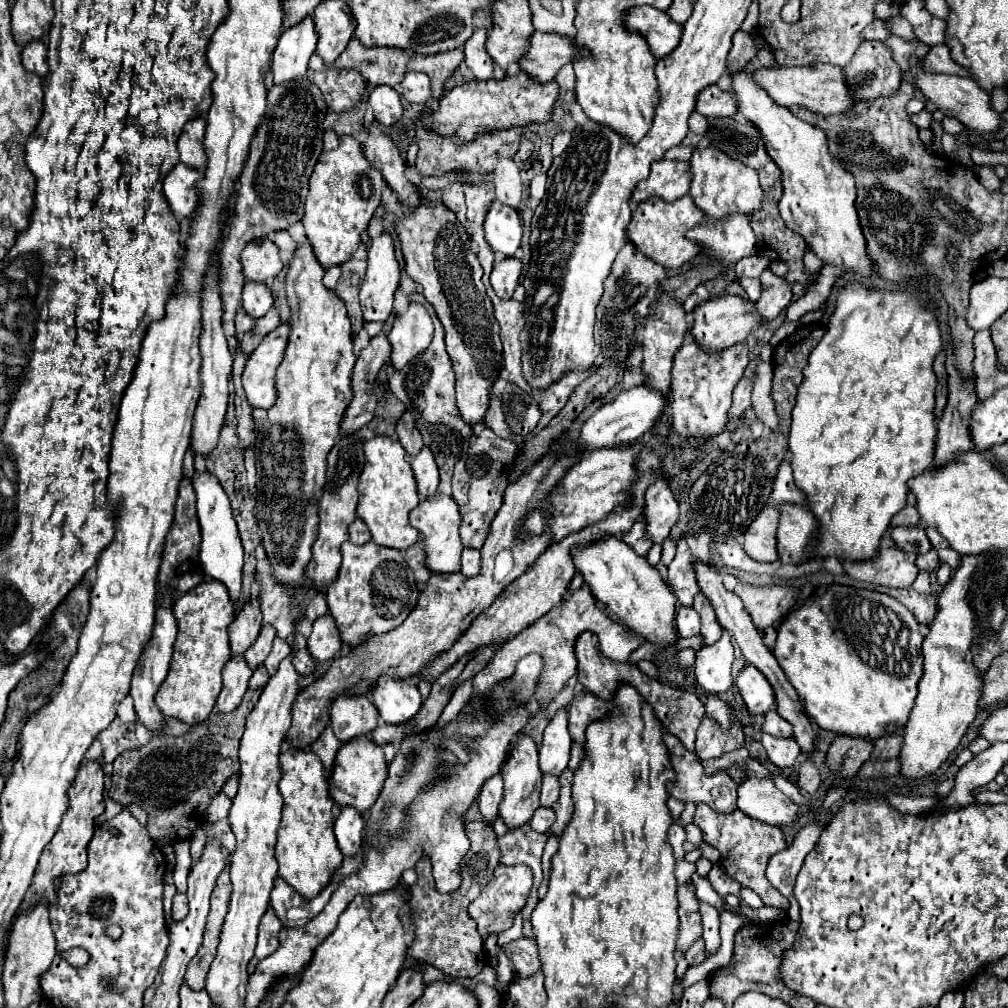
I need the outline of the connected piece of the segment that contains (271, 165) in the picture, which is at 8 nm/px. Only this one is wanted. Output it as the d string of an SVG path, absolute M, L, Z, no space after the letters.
M306 77L284 81L280 85L272 85L266 97L266 113L262 123L256 129L256 135L250 143L250 153L244 163L240 175L240 189L236 193L234 213L228 225L228 237L224 237L220 249L220 291L222 291L222 305L224 317L222 327L234 357L232 365L232 383L234 383L234 405L236 405L236 419L238 419L238 441L240 449L252 449L254 445L254 419L252 407L244 401L244 389L240 385L240 373L244 369L244 355L240 353L236 331L234 331L234 315L238 309L240 293L246 283L240 265L240 253L248 241L268 237L274 231L286 229L302 219L304 215L304 201L308 195L308 177L322 153L322 135L324 135L324 117L326 117L326 103L320 89L310 83Z

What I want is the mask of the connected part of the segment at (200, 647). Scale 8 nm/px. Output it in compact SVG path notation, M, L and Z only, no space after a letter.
M202 581L176 599L174 615L178 623L178 637L168 675L154 701L164 717L174 717L182 723L196 725L210 715L222 689L222 667L232 655L228 643L228 625L234 621L234 605L224 585L218 581Z

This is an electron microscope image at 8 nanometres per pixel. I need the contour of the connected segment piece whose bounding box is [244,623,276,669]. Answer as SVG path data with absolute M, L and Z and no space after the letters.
M264 623L262 629L260 629L258 639L256 639L256 641L248 647L248 651L244 653L244 657L246 657L248 665L250 665L250 669L256 669L258 665L264 663L264 657L268 657L270 649L272 649L274 637L276 637L276 629L274 629L272 625Z

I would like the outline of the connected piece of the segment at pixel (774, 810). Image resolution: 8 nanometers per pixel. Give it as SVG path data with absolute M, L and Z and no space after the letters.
M748 777L738 787L738 807L752 819L776 827L790 827L798 821L798 807L776 789L772 779Z

